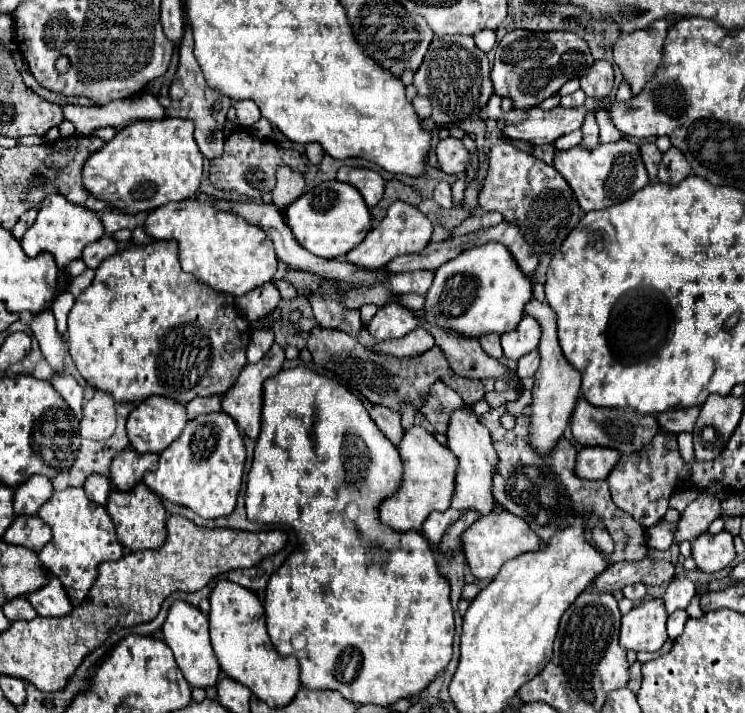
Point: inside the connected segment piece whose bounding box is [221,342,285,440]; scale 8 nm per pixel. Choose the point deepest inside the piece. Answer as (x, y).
(243, 402)

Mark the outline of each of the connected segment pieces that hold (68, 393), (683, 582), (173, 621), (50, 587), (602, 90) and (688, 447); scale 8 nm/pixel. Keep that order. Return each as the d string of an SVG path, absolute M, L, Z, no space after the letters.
M65 374L65 376L51 376L51 384L59 392L59 396L69 404L69 408L75 414L79 414L83 400L83 388L79 386L79 382L71 374Z
M677 576L677 578L667 586L667 590L665 590L665 594L663 594L663 604L665 604L667 614L673 614L673 612L679 610L679 608L687 608L695 594L697 594L695 584L693 584L689 578L685 578L685 576Z
M175 600L167 612L167 620L161 630L163 630L163 640L173 650L177 666L181 668L189 686L199 686L199 688L215 686L215 682L219 680L221 668L217 664L217 658L215 658L211 642L209 642L207 616L203 616L197 606L187 604L183 600Z
M47 570L47 584L31 592L27 600L41 616L63 616L69 614L73 608L73 604L65 596L65 590L61 588L61 582L49 570Z
M597 60L585 76L581 76L581 90L589 98L609 98L613 90L613 66L607 60Z
M681 434L677 436L677 442L679 442L679 452L685 460L685 464L691 464L695 460L693 456L693 440L691 440L691 434Z

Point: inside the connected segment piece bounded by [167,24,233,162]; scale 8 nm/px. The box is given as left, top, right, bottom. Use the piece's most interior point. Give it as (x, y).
(192, 98)

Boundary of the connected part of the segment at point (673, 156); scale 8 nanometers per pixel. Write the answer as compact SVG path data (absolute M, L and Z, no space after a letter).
M669 148L665 154L663 154L663 160L659 164L659 182L663 184L679 184L681 180L685 180L687 176L691 174L691 168L689 168L689 162L683 158L683 154L677 150L677 148Z

